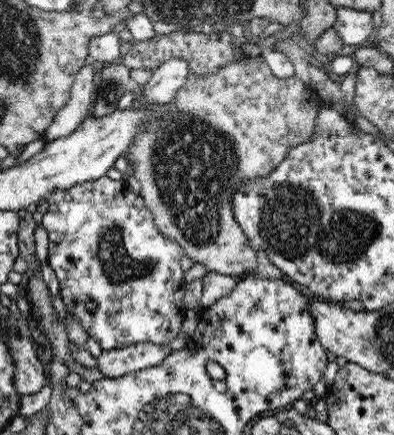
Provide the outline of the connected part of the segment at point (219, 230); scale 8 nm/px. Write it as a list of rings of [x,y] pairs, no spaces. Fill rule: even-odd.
[[[263,56],[246,59],[244,63],[226,65],[224,69],[216,71],[216,75],[208,75],[208,77],[189,75],[185,85],[178,91],[176,105],[162,105],[161,107],[152,109],[151,126],[148,127],[146,131],[142,131],[142,133],[134,139],[135,143],[126,155],[126,158],[130,159],[132,163],[131,172],[134,172],[134,177],[139,179],[142,183],[141,195],[144,196],[146,204],[150,207],[154,215],[155,225],[160,228],[160,232],[164,232],[164,234],[176,240],[176,242],[184,248],[185,255],[192,258],[194,263],[198,261],[204,263],[204,265],[206,265],[206,271],[208,272],[218,272],[221,273],[221,275],[243,277],[251,270],[255,270],[257,266],[256,253],[252,251],[246,234],[241,230],[240,226],[238,226],[238,222],[234,220],[234,216],[232,216],[231,197],[234,191],[236,191],[236,183],[246,181],[246,179],[258,179],[258,177],[268,175],[272,169],[276,169],[276,165],[280,165],[280,163],[286,159],[288,148],[304,145],[308,142],[315,131],[319,107],[320,100],[316,90],[304,84],[302,80],[296,78],[294,75],[288,79],[276,77],[274,72],[269,68],[269,65],[265,62]]]

